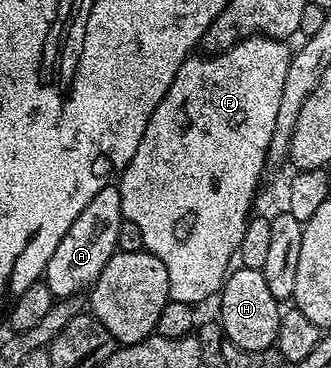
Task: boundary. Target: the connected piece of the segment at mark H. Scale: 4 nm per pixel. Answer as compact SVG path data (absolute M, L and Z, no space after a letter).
M248 267L231 269L222 283L217 302L217 317L221 321L225 341L241 350L268 350L277 343L284 310L278 307L281 306L280 299L272 296L261 270Z

